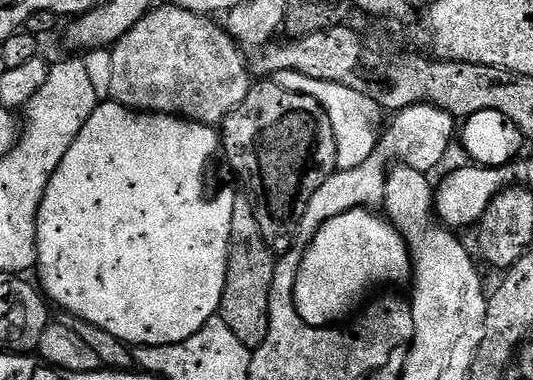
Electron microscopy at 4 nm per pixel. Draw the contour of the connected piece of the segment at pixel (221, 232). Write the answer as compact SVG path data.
M101 102L91 114L91 118L87 118L87 122L83 126L83 130L79 130L79 138L75 138L75 142L71 142L71 150L67 150L67 155L63 157L63 162L59 162L59 170L55 170L55 174L51 178L51 182L47 186L47 190L43 194L43 202L39 206L39 214L37 215L37 267L36 275L41 275L41 284L39 288L42 293L54 305L58 304L62 308L62 313L70 316L77 316L80 320L91 322L91 326L99 326L99 330L107 330L107 334L115 334L115 338L123 344L130 346L141 345L143 347L163 347L168 344L183 343L185 339L191 338L207 321L218 315L221 307L221 299L223 298L223 286L227 278L227 262L229 261L229 235L231 234L231 210L235 210L235 192L225 188L218 194L214 200L208 200L205 197L205 171L209 168L209 163L213 160L213 155L219 152L219 132L216 127L208 124L196 124L194 120L186 120L180 116L166 116L160 112L139 112L132 108L125 108L122 104L116 102Z

